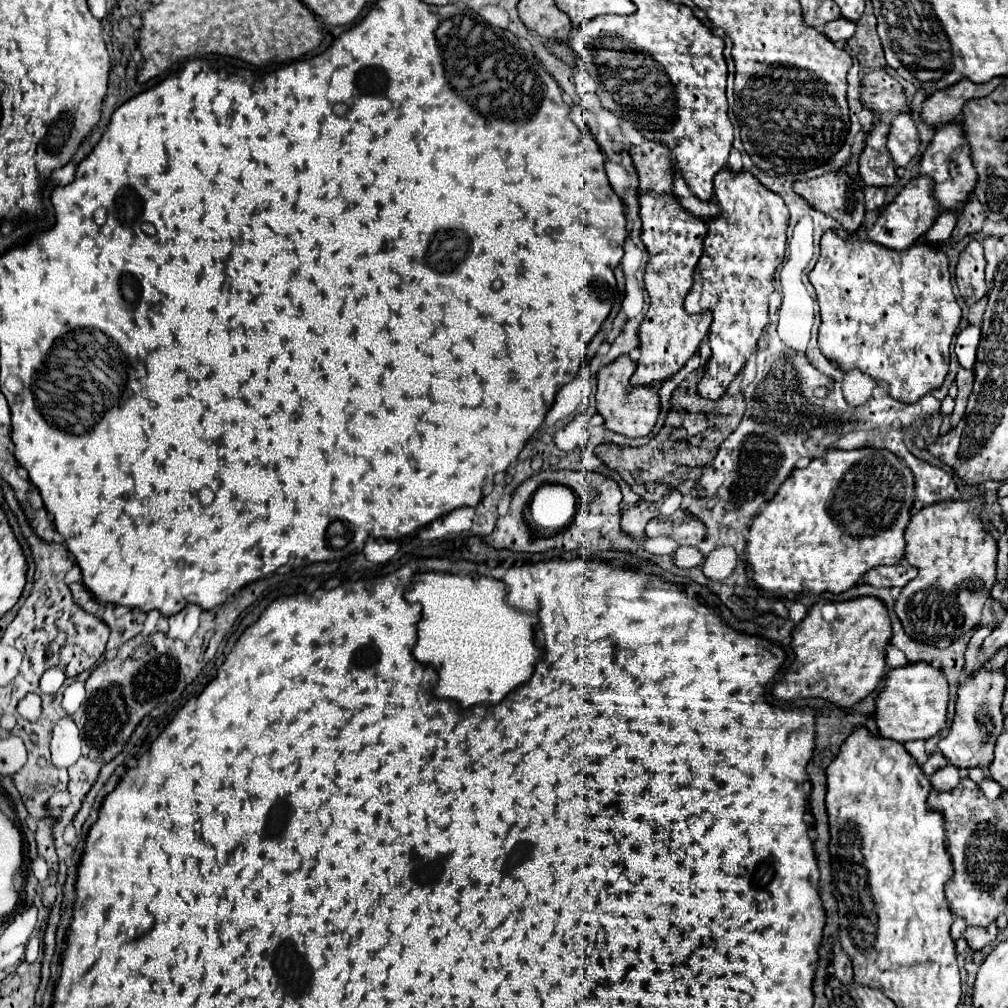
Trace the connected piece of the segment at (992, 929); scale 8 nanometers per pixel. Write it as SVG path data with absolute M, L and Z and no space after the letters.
M988 925L984 929L968 927L966 933L964 933L964 937L966 937L966 941L968 941L968 945L970 945L972 951L980 951L980 949L984 949L988 943L992 943L996 939L996 933L998 933L996 925Z

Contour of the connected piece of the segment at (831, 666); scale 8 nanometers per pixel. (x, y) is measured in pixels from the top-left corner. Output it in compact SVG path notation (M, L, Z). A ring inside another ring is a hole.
M856 597L850 601L834 603L836 617L832 621L826 621L822 617L822 601L810 607L808 615L802 619L802 623L796 625L792 631L792 647L796 651L796 659L790 665L784 679L772 689L772 695L782 701L794 701L798 697L822 697L838 707L852 707L866 695L870 695L878 683L882 681L886 673L886 647L892 639L892 625L888 617L886 603L876 597Z

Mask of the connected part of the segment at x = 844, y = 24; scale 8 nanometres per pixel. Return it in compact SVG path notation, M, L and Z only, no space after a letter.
M844 17L836 19L836 21L830 21L828 25L824 25L824 29L820 29L830 41L848 41L854 33L856 33L856 23L854 21L848 21Z

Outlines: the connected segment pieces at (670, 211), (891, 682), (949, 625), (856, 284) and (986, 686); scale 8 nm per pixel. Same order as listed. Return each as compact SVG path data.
M644 141L638 147L630 147L630 155L640 177L638 197L642 217L642 241L650 257L644 277L646 291L650 295L650 309L640 325L642 355L638 359L636 373L632 375L632 385L654 385L672 377L698 351L702 339L710 331L710 311L690 315L684 309L684 299L694 283L694 269L702 255L706 223L686 211L678 197L672 193L674 161L666 143Z
M912 663L906 667L890 669L884 691L876 701L876 725L878 733L898 743L930 739L946 727L948 713L948 681L944 673L928 663Z
M984 495L958 501L938 501L912 515L906 529L906 559L910 565L918 567L916 579L912 579L896 601L896 613L906 629L906 633L920 643L932 647L948 647L958 633L968 633L980 623L980 615L992 587L996 585L996 555L998 545L984 529L980 511L984 507Z
M826 231L820 241L820 259L808 273L820 305L820 351L840 365L842 371L858 369L874 381L890 385L890 395L904 403L914 403L934 387L940 387L950 363L950 343L960 323L962 311L950 287L946 253L926 241L916 241L910 249L894 251L870 239L846 241L836 231Z
M984 667L974 675L968 677L966 681L960 683L958 689L958 701L956 701L956 715L950 727L948 737L940 739L940 751L944 757L958 769L966 771L970 767L980 767L988 769L992 759L994 759L994 743L996 737L1004 731L1002 721L1004 715L1000 711L1000 703L1004 697L1004 685L1006 677L1004 671L986 671Z

